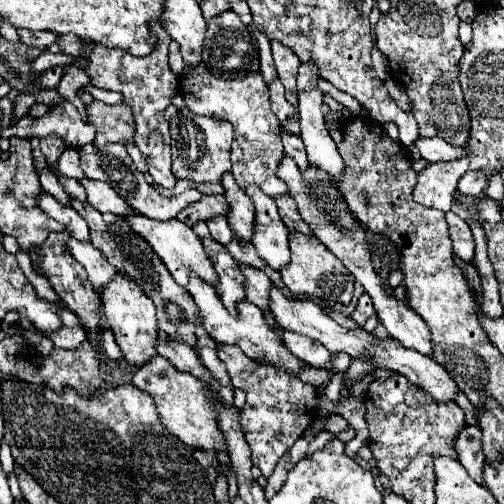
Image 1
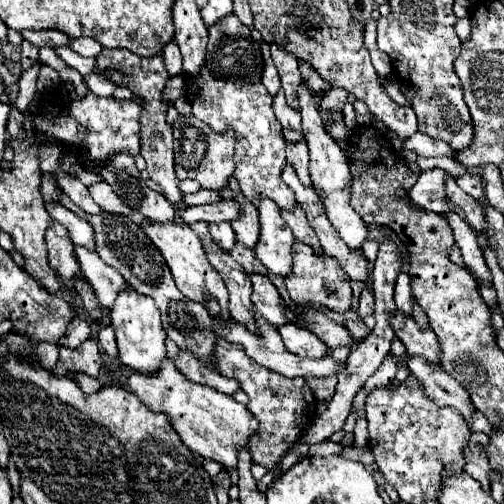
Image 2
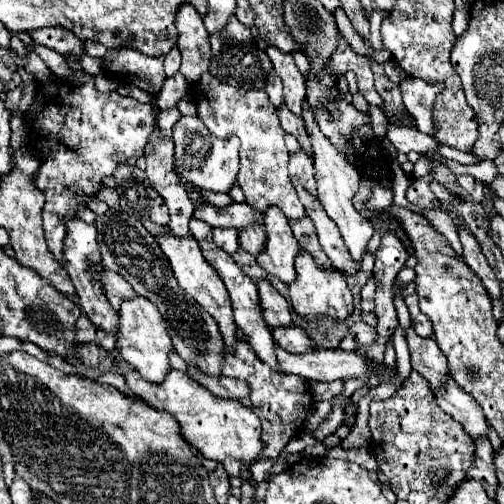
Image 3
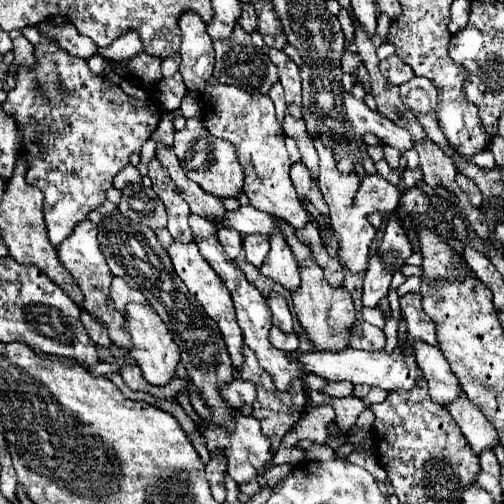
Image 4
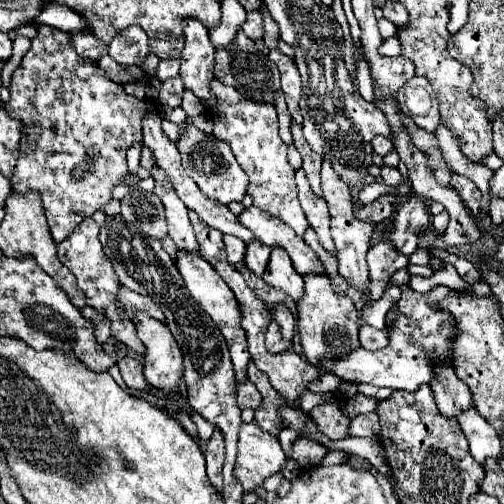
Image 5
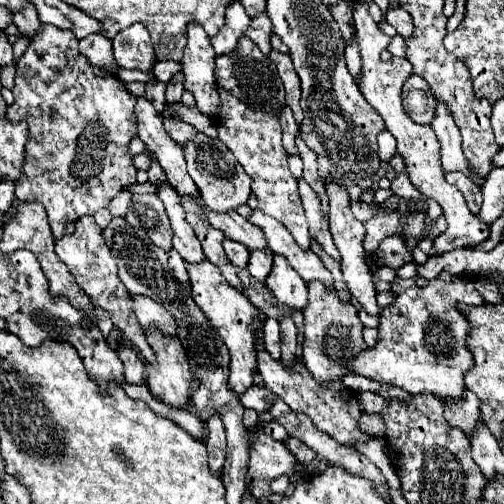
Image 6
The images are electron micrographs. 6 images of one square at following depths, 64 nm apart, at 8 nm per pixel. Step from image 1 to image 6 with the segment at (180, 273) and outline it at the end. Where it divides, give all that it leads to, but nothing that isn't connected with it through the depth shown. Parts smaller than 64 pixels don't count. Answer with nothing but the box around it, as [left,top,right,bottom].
[186,260,258,398]

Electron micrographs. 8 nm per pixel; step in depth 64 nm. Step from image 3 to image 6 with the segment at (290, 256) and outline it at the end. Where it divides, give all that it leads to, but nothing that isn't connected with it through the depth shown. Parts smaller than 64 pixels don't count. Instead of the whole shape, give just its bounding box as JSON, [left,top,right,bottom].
[266,256,308,312]

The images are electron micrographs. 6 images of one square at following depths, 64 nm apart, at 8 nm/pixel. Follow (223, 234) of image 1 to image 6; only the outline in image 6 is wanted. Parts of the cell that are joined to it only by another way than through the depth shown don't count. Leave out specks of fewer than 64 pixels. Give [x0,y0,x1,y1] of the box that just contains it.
[224,240,250,268]

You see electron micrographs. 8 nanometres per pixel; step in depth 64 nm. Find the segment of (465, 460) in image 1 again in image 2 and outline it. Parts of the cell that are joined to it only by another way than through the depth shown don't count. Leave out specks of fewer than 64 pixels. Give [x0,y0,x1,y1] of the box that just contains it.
[464,432,490,492]

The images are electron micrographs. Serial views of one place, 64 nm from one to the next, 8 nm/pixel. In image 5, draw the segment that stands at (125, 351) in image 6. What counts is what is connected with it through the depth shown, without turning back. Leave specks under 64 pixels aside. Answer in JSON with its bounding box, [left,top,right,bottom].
[118,356,152,390]

